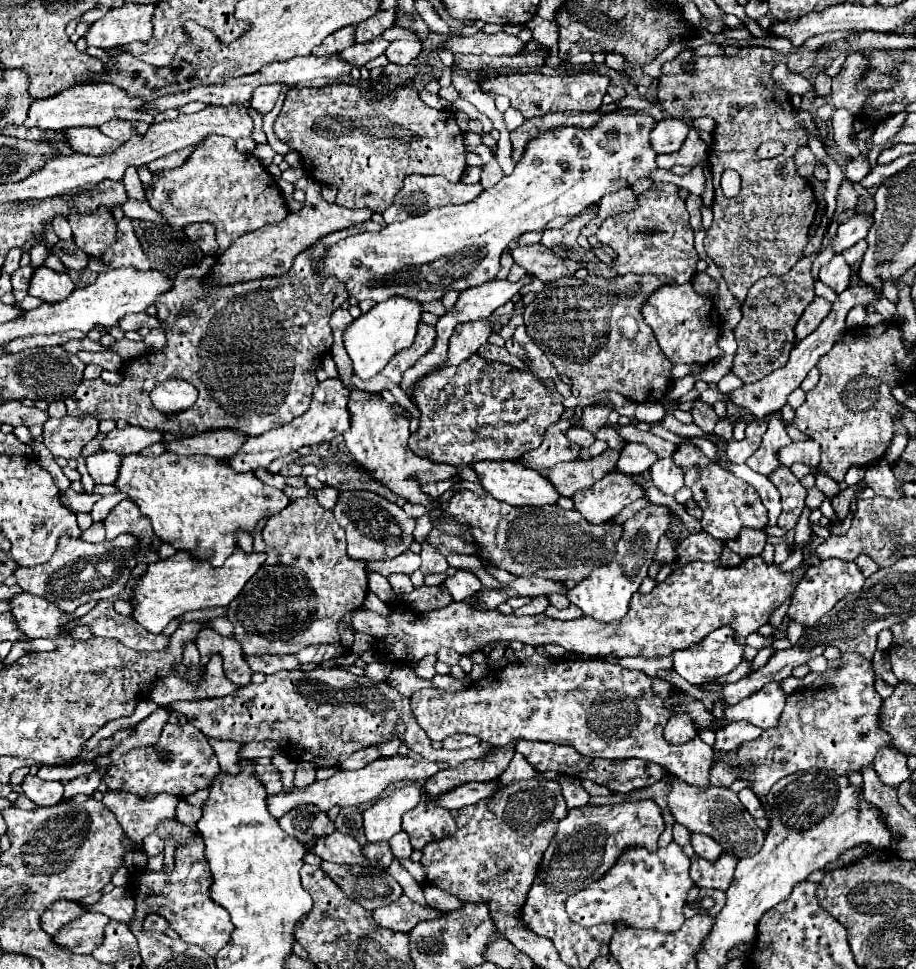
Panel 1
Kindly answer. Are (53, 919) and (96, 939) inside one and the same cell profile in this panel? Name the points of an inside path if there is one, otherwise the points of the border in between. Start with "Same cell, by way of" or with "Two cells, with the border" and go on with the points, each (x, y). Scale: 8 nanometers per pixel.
Two cells, with the border (54, 936), (54, 934), (60, 933), (65, 925), (82, 917), (88, 910)

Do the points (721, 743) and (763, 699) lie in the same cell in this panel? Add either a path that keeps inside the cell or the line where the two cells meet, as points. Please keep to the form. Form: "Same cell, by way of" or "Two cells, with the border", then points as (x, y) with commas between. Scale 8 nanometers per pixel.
Two cells, with the border (713, 748), (717, 731), (721, 727), (733, 723), (733, 721), (749, 721), (764, 730)

